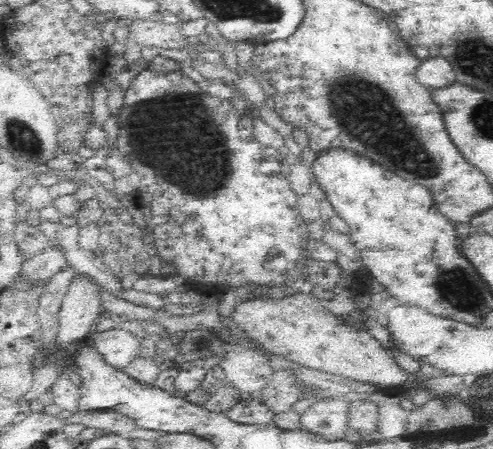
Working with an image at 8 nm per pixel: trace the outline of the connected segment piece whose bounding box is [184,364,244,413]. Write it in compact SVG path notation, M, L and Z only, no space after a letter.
M220 364L208 370L202 382L184 395L190 402L223 413L232 410L244 398L226 379Z

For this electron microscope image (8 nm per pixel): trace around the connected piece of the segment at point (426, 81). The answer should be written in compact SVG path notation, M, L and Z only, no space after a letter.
M434 58L422 62L416 77L419 84L428 88L430 93L451 88L458 83L451 64L444 58Z

